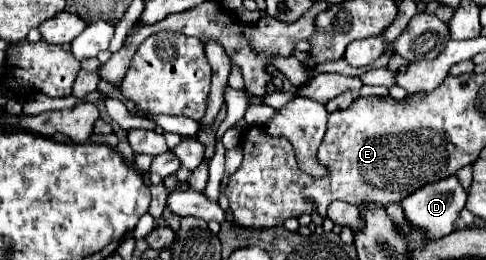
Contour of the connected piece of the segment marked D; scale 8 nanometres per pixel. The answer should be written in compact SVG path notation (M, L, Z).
M449 177L445 181L437 181L437 185L417 189L417 193L407 197L401 205L409 223L427 229L429 239L437 239L453 231L453 223L465 207L465 201L465 189L459 185L457 177Z

